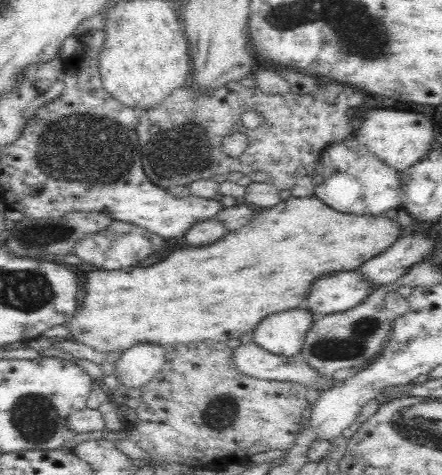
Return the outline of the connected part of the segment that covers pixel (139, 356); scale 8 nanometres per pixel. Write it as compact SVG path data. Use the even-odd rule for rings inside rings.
M141 342L130 346L115 362L114 375L125 388L141 388L153 380L165 362L161 345Z

